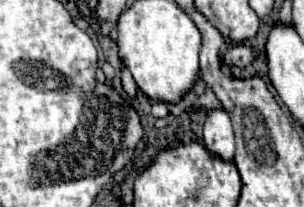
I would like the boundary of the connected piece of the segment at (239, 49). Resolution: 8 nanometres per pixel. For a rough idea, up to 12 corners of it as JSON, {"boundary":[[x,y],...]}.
{"boundary":[[232,46],[220,58],[226,66],[250,66],[254,52],[248,46]]}

